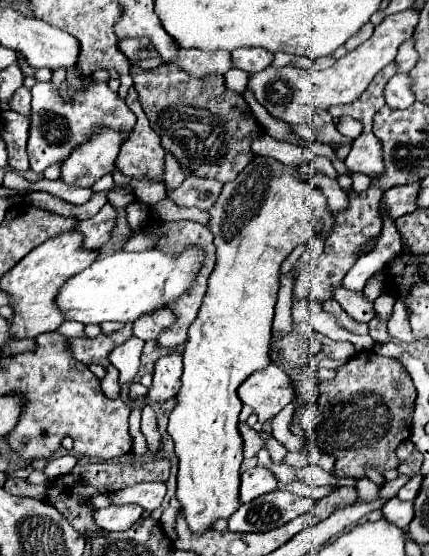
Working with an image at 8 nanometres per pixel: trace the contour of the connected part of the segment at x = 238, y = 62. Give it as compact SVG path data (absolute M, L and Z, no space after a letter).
M243 47L231 53L231 63L235 69L243 69L245 73L253 75L257 71L263 71L271 65L273 53L261 49L261 47Z

